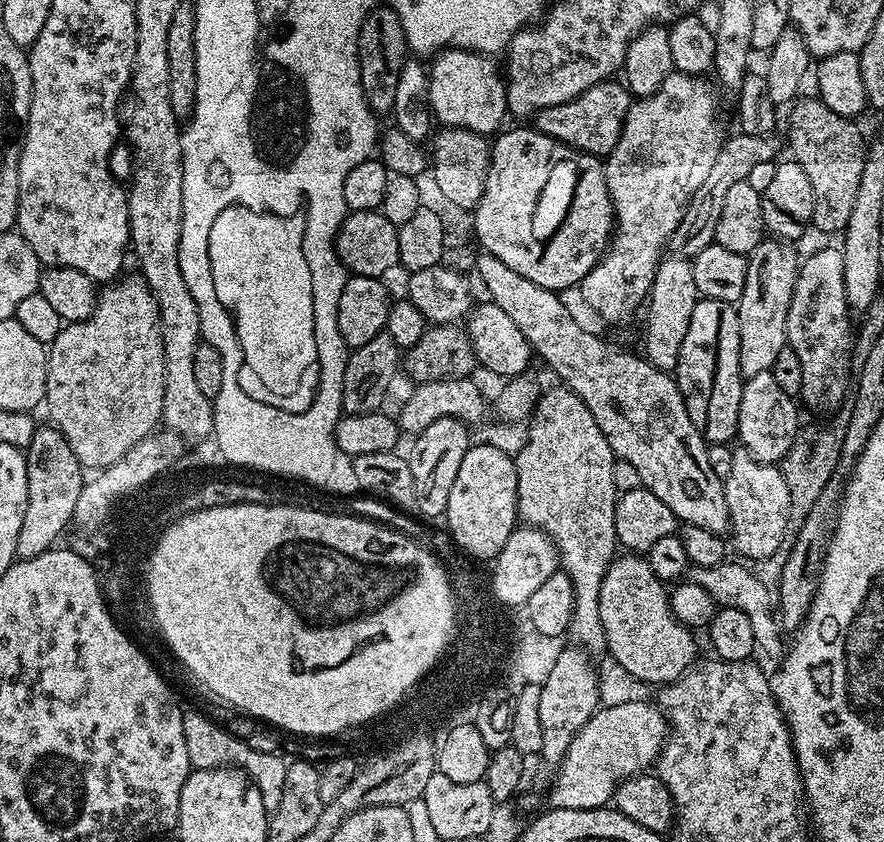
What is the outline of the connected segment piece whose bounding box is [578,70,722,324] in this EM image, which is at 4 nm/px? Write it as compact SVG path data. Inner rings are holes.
M669 72L652 96L641 96L630 106L622 134L604 160L614 231L604 259L586 274L578 293L612 324L634 315L636 307L647 301L664 247L669 247L684 207L718 158L722 135L716 117L717 89L706 81L704 76Z

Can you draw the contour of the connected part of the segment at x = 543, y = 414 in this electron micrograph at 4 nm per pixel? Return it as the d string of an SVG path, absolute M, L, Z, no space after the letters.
M565 386L557 387L550 389L548 393L545 391L536 401L534 415L528 424L528 436L525 438L525 446L522 447L520 453L514 456L516 473L518 474L518 506L516 507L516 514L527 527L544 529L545 534L556 545L556 551L560 554L560 568L568 575L570 582L574 586L576 591L576 609L567 631L567 635L569 637L572 636L571 643L583 648L589 654L595 654L595 652L603 653L605 651L606 634L602 630L602 618L598 614L598 594L602 590L602 578L606 578L608 565L612 563L618 552L616 531L614 530L614 510L616 509L616 497L618 495L614 486L614 462L617 458L613 455L610 443L603 437L602 430L598 428L598 423L595 422L594 416L587 409L586 403L582 398Z

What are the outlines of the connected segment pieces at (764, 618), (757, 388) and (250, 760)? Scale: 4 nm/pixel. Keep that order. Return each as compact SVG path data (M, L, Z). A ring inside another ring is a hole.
M725 562L718 566L692 568L690 580L691 583L702 586L702 590L706 590L706 594L710 594L716 600L717 605L742 610L742 614L750 618L750 626L754 629L754 642L756 643L755 663L765 670L775 670L779 668L781 660L784 659L786 640L783 640L785 637L782 635L782 626L778 621L774 592L762 582L758 582L756 573L751 567L740 564Z
M763 372L747 377L742 390L742 406L738 406L739 443L758 462L779 465L798 439L796 432L797 401L778 387L772 372Z
M185 711L182 718L182 730L186 733L186 754L189 765L198 768L243 768L249 780L258 786L262 794L264 809L270 814L282 799L282 786L286 786L288 764L272 752L263 752L260 748L251 748L244 740L239 740L232 732L219 728L212 720L207 720L200 712Z

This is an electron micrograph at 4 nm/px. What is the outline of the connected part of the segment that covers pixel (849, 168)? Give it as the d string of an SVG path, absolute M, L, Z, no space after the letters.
M800 98L791 105L792 113L788 116L788 144L792 147L791 159L806 170L806 178L810 178L810 186L814 186L814 214L811 227L820 232L843 233L848 225L850 210L854 207L854 197L858 195L858 182L862 182L862 166L866 155L866 136L860 132L860 124L855 119L834 114L830 106L826 106L819 98L804 100Z

